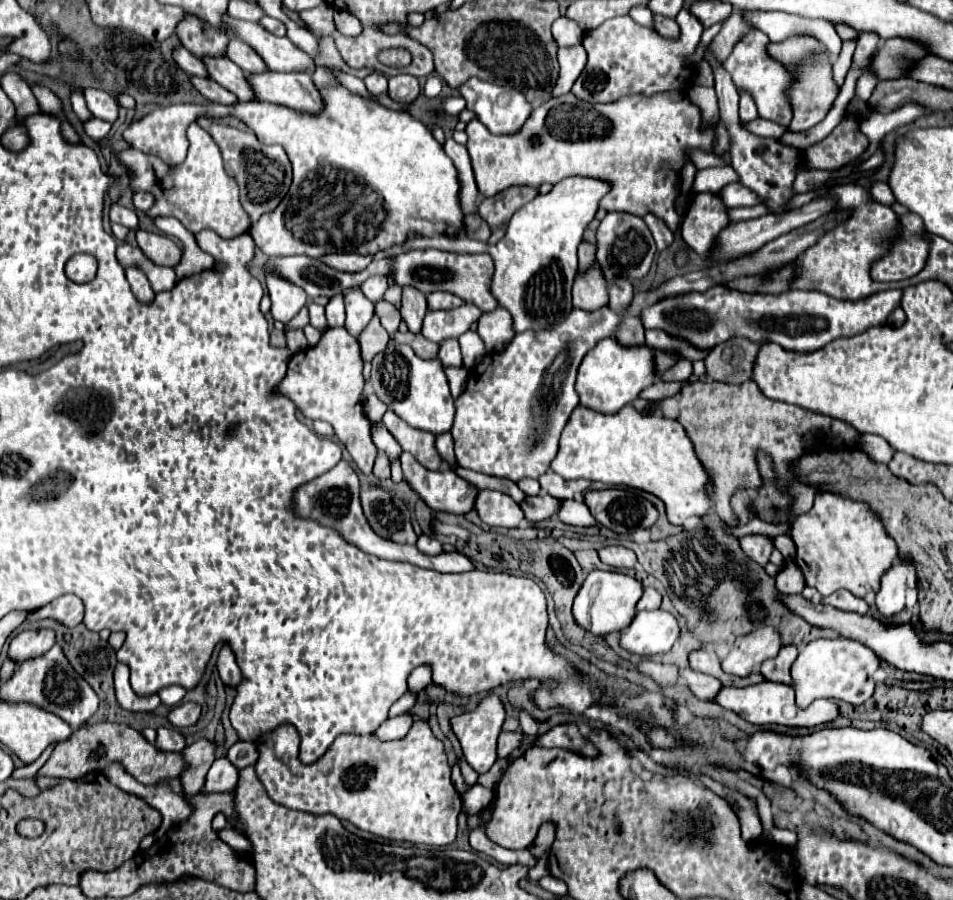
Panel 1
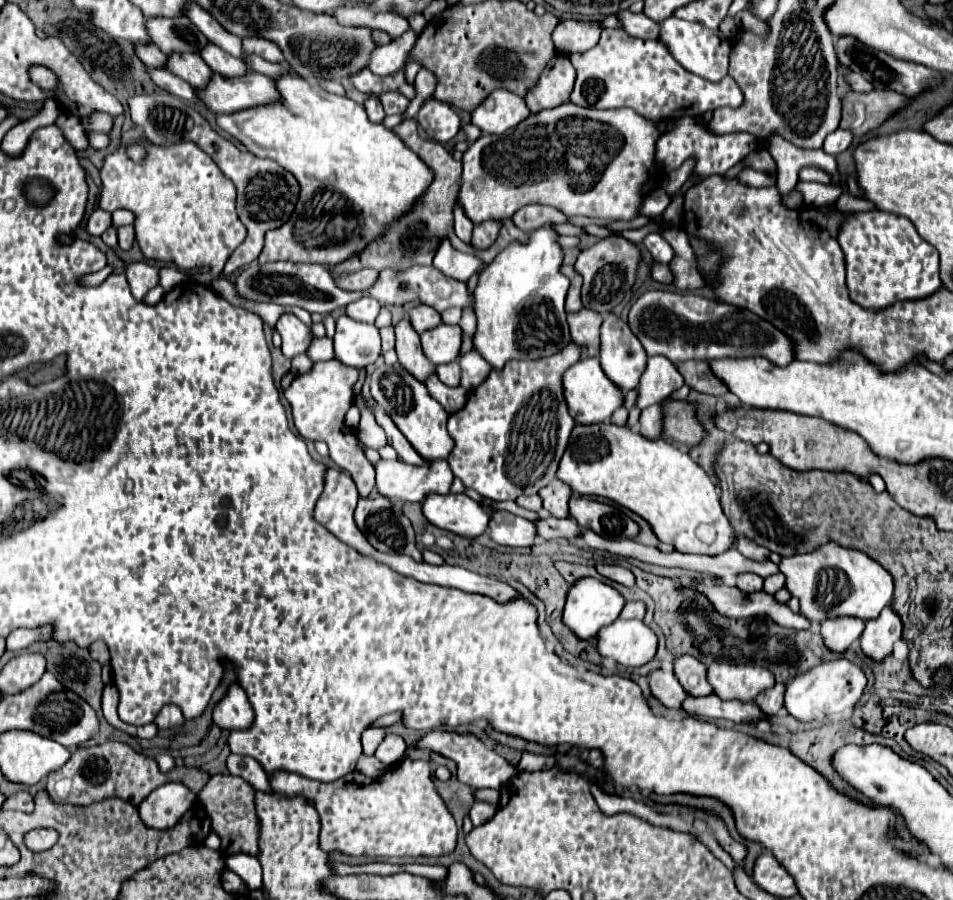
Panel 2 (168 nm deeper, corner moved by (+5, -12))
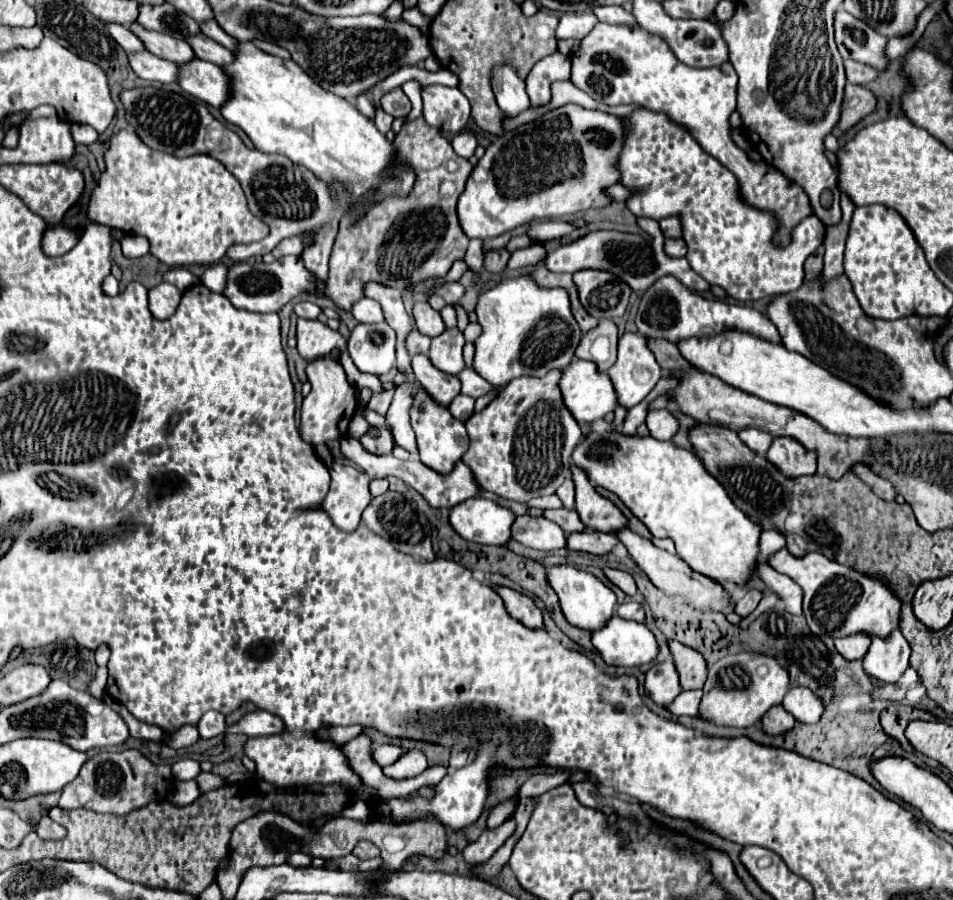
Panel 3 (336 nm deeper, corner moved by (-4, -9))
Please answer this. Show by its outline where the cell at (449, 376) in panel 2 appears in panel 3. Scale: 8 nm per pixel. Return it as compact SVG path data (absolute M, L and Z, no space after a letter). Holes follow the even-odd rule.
M464 368L458 374L458 380L462 384L462 390L460 392L462 394L468 394L468 396L474 396L474 398L478 398L478 396L486 394L488 390L492 390L492 386L478 372L474 372L474 368Z

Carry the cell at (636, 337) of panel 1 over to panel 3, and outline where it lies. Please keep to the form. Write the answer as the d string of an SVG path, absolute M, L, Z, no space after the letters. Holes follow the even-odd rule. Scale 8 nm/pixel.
M624 332L620 336L620 340L618 340L618 360L608 370L608 376L610 376L610 380L612 380L614 388L616 388L618 404L622 404L626 408L632 408L640 400L644 400L646 394L654 388L654 384L662 376L662 370L660 370L658 362L654 360L652 350L648 348L648 338L644 338L638 332Z

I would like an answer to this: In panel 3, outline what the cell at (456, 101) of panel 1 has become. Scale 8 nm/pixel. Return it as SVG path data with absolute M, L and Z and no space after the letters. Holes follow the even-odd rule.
M432 84L422 88L422 100L422 116L428 126L436 128L444 136L464 130L470 118L470 102L458 88Z

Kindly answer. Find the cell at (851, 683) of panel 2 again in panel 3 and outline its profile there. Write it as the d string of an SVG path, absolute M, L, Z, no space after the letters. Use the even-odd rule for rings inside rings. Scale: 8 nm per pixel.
M804 686L792 688L792 690L784 696L782 706L784 706L796 720L806 722L806 724L820 722L824 710L826 710L824 698L820 698L816 692L812 692L810 688L804 688Z

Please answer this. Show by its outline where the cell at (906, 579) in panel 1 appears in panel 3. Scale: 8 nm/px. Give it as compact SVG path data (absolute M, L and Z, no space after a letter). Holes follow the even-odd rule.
M896 628L886 638L872 636L872 644L864 656L864 670L886 684L892 684L908 668L908 658L910 646L906 644L900 628Z

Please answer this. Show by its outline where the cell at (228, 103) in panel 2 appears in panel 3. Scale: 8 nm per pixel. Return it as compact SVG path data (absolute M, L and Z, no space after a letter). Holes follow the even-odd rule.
M192 60L180 66L178 84L192 96L204 100L214 108L222 108L232 96L230 76L216 64L204 60Z

